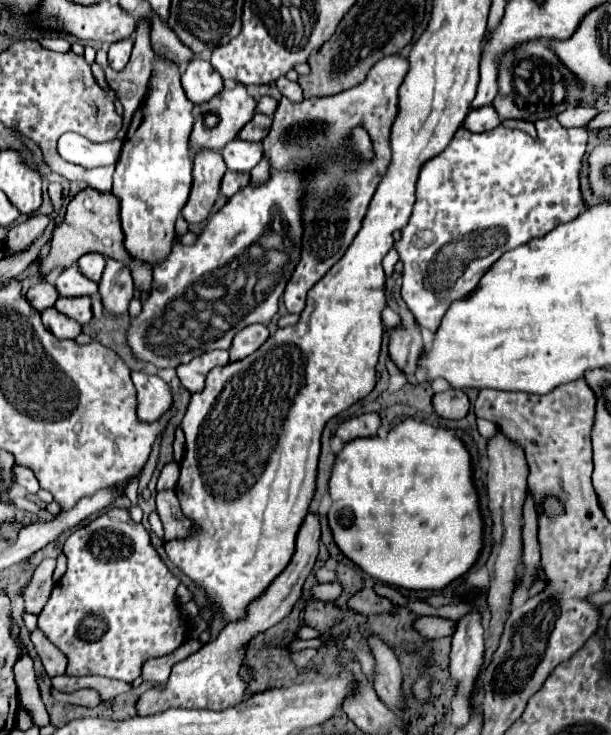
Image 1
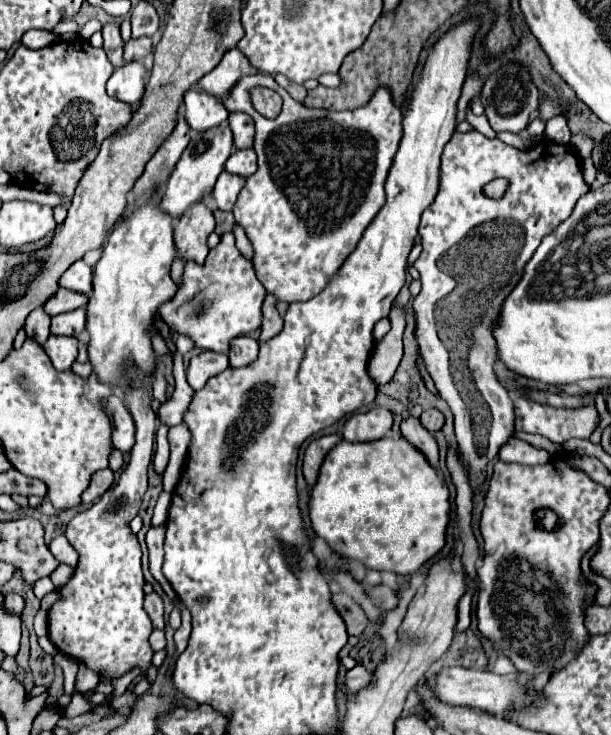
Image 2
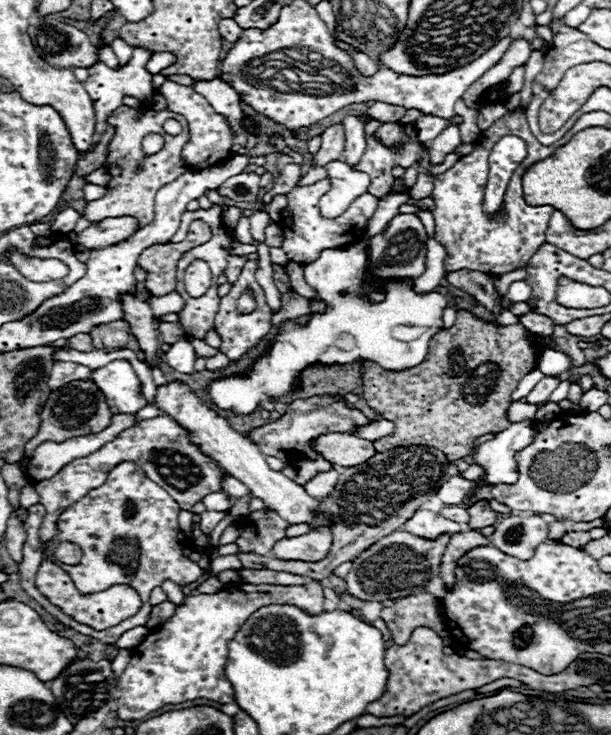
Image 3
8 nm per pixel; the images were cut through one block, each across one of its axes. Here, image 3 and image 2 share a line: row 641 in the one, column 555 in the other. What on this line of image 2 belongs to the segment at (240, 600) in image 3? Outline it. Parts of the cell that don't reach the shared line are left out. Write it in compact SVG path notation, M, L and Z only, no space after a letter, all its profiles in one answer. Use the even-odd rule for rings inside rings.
M472 130L466 134L454 132L444 148L440 188L432 206L424 210L418 230L422 236L422 254L412 264L420 272L422 282L422 292L414 298L418 322L416 340L440 396L448 402L454 414L460 460L468 466L472 488L482 484L486 464L498 454L498 448L512 436L514 430L512 400L494 372L494 364L498 362L494 328L500 320L500 308L508 298L508 292L512 292L512 288L520 282L524 266L540 246L542 238L552 234L572 214L578 198L586 192L588 184L582 178L580 162L570 152L570 146L544 140L530 150L516 150L498 138L490 140ZM494 178L510 180L502 200L490 200L482 194L482 186Z

